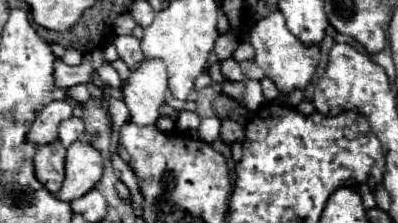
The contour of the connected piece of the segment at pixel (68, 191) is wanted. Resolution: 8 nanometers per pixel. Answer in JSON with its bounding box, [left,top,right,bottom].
[56,142,102,202]

